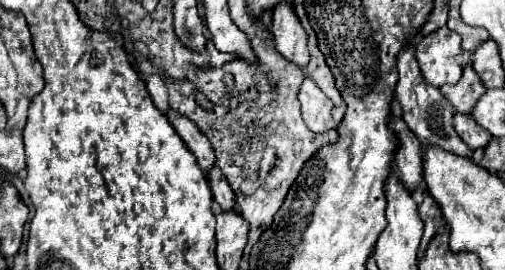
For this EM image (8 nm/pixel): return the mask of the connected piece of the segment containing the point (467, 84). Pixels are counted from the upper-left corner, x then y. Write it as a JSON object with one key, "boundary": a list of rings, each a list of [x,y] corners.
{"boundary":[[[470,64],[464,66],[464,74],[462,74],[458,84],[440,86],[442,96],[452,104],[454,112],[458,112],[458,114],[470,114],[472,106],[484,94],[484,90],[486,90],[484,84],[480,82],[478,74],[472,70]]]}

